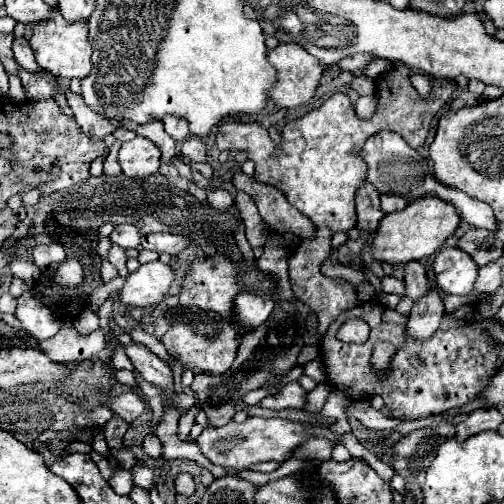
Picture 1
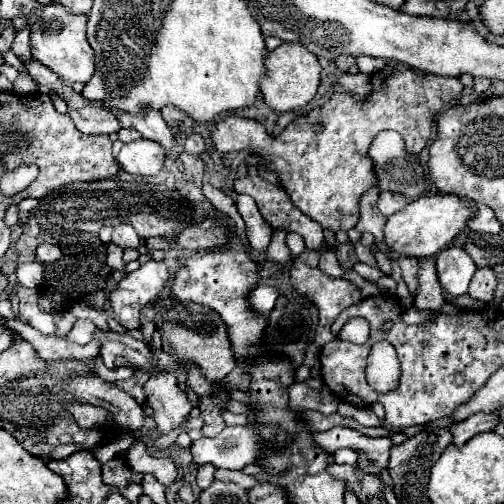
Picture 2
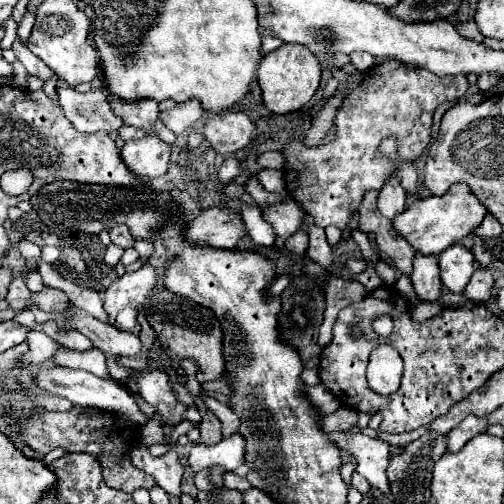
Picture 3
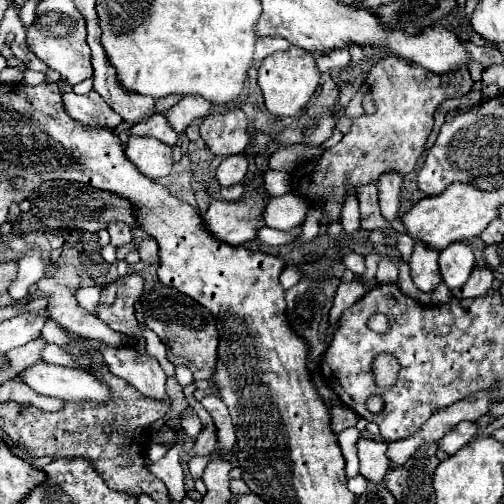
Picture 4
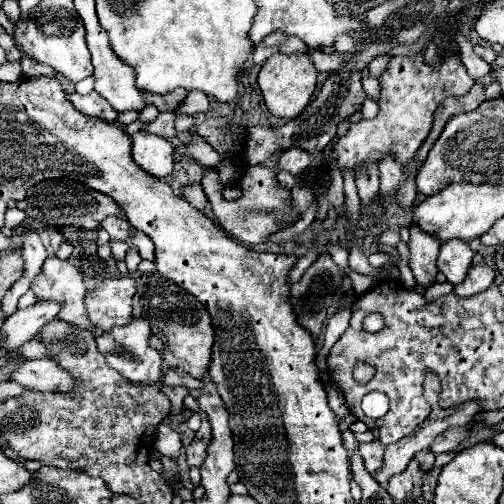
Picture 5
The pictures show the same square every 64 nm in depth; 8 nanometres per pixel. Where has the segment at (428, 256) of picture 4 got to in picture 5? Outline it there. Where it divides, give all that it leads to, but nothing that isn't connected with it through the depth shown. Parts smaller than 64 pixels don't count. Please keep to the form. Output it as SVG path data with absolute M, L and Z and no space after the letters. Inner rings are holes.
M410 224L410 268L416 276L416 282L424 288L436 282L436 258L440 250L440 240L436 236L428 236L428 232L420 232L414 224Z

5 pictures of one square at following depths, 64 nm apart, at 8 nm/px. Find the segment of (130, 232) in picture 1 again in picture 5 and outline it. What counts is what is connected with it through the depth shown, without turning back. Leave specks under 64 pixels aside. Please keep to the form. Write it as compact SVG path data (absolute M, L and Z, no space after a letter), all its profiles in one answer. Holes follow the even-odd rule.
M108 216L108 220L104 220L100 226L110 234L110 240L114 242L124 242L130 238L130 224L122 216Z

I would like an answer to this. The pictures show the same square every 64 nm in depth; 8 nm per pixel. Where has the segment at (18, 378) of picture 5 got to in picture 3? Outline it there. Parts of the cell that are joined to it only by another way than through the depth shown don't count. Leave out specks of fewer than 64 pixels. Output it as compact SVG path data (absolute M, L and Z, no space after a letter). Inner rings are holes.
M54 366L54 368L44 368L44 370L36 372L34 384L36 384L36 388L46 390L46 392L56 394L56 396L62 396L76 406L94 406L94 408L100 408L100 410L114 410L116 414L122 414L124 418L142 426L142 412L136 408L136 402L130 398L126 388L120 388L110 378L98 378L98 376L94 376L86 370L72 370L72 368Z

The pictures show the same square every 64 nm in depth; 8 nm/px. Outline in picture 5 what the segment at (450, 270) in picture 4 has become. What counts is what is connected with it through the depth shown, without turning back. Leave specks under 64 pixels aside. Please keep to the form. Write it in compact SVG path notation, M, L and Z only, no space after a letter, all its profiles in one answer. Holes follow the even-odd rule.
M448 240L448 244L440 246L438 270L444 272L450 284L460 284L472 264L472 250L464 240Z

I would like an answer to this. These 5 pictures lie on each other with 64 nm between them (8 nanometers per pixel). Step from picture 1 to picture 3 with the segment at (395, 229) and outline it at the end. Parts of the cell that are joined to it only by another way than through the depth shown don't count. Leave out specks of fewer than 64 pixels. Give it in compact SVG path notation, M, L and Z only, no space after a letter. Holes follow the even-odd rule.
M454 184L444 196L418 198L410 208L394 218L394 228L422 254L440 254L448 246L456 244L460 238L472 234L488 214L488 208L472 194L466 184Z

